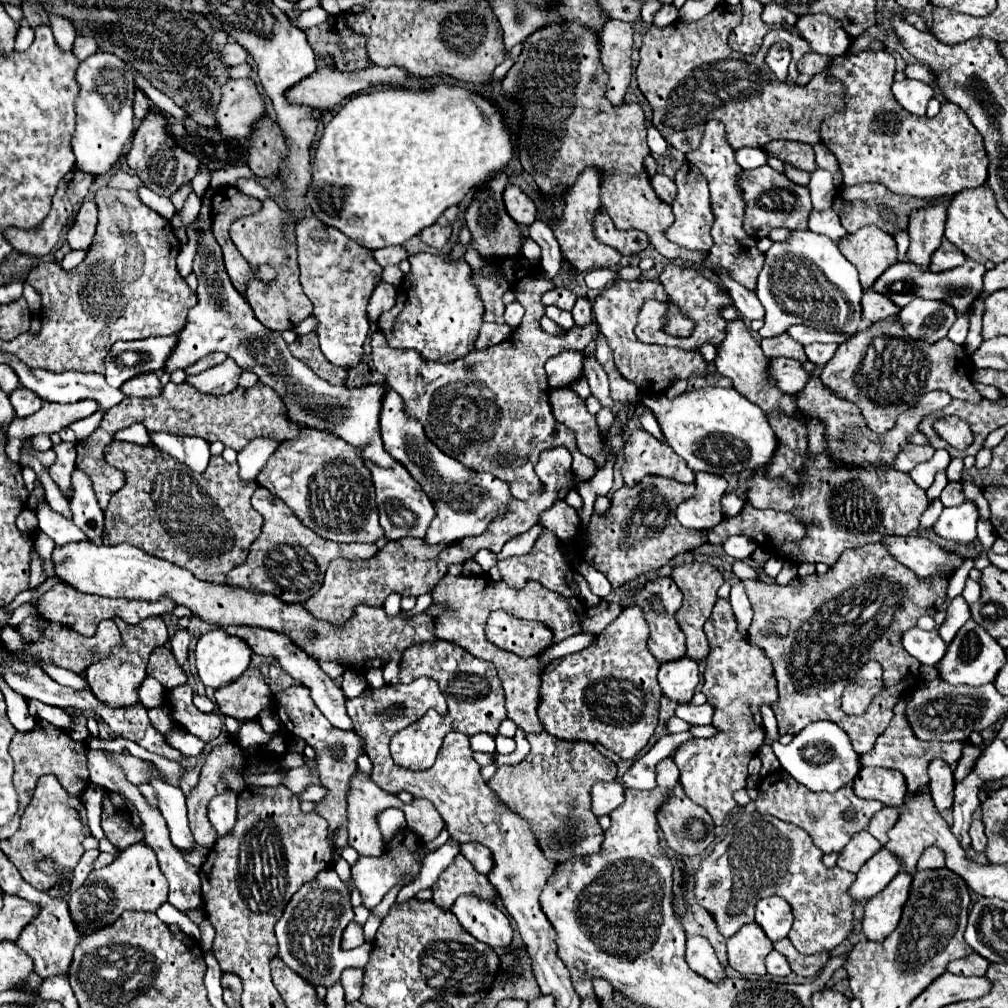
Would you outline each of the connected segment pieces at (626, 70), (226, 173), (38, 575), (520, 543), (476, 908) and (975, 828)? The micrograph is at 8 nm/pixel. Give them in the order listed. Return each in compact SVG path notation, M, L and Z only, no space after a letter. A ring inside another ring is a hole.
M608 20L600 34L602 64L610 74L608 98L612 104L624 102L626 88L632 78L632 46L634 46L634 22Z
M247 165L245 167L226 166L226 168L212 172L210 185L218 190L218 188L224 188L224 186L233 186L239 178L253 178L256 182L260 180Z
M32 550L32 572L30 572L30 588L36 588L38 584L42 584L46 578L42 574L42 560L36 556L36 552Z
M536 524L532 530L524 532L524 534L518 534L514 540L510 540L502 552L498 554L500 558L508 558L508 556L518 556L518 554L528 554L528 550L532 548L532 544L536 542L536 538L544 532L544 526L542 524Z
M464 894L454 902L452 912L462 928L480 942L492 948L510 946L510 920L494 906L494 902L484 902L484 898L476 898L474 894Z
M974 818L972 820L970 838L972 838L972 848L976 852L984 852L984 848L986 848L986 836L984 836L984 824L982 824L980 818Z

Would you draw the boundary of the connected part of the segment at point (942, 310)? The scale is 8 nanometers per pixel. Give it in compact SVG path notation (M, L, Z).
M914 298L898 312L908 336L936 342L948 334L948 328L956 320L956 310L946 302L928 298Z

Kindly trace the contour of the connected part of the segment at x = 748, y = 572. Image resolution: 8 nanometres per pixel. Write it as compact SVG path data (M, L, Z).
M736 560L732 564L732 572L740 578L740 580L754 580L754 582L760 582L760 572L754 570L748 562L744 560Z

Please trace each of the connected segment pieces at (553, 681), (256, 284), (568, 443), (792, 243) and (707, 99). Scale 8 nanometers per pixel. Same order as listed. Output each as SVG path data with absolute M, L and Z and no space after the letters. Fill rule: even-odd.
M626 606L620 616L600 634L594 638L592 644L580 652L562 656L552 660L546 670L542 672L542 686L540 686L540 704L538 704L538 718L544 726L544 732L562 738L562 740L586 740L592 744L604 744L612 748L620 758L634 758L640 752L654 728L658 724L658 710L660 710L660 684L656 680L660 662L650 654L648 646L648 626L644 622L644 614L638 606Z
M266 200L262 210L238 218L230 226L230 238L236 244L236 248L242 252L242 256L252 266L252 272L258 274L260 266L270 266L276 272L276 278L270 282L260 280L254 276L248 282L248 288L244 292L248 304L252 306L256 318L270 330L284 332L288 328L294 328L304 318L312 314L312 302L308 302L306 294L300 286L300 270L298 270L298 254L296 254L296 238L294 238L294 226L288 226L288 212L282 210L274 200Z
M540 276L522 278L522 282L514 284L514 294L526 310L520 330L508 340L490 346L488 350L474 350L468 356L448 364L424 362L416 350L390 348L380 332L372 334L374 368L384 374L386 384L402 396L404 412L422 422L428 438L432 438L432 442L436 442L444 454L456 458L470 470L490 472L496 478L506 480L512 486L512 496L518 500L530 498L530 494L544 490L536 478L534 466L538 462L538 454L546 448L568 448L574 458L572 470L582 480L592 478L596 472L592 458L584 456L578 450L572 430L556 422L552 416L548 404L550 388L544 384L544 364L550 356L556 356L562 350L582 350L592 338L598 336L600 340L596 348L596 360L600 360L604 372L608 374L610 396L622 402L634 402L640 398L636 384L624 380L616 370L612 352L594 322L584 326L584 330L580 330L580 326L574 326L562 336L550 336L542 330L540 319L544 316L545 306L541 297L552 288L555 288L552 280ZM460 406L466 406L470 410L466 418L458 416Z
M796 230L786 242L776 242L772 248L766 252L766 262L764 268L758 276L758 286L756 294L766 310L764 326L758 330L760 338L774 338L782 334L786 328L792 324L804 324L814 330L828 330L834 334L856 334L860 324L862 324L862 310L860 310L860 298L864 294L860 282L858 282L858 270L848 262L836 242L832 242L828 236L814 234L810 230Z
M722 2L712 14L704 16L698 22L682 22L676 20L672 22L672 26L650 26L650 30L644 36L644 44L640 48L640 64L636 68L636 80L638 80L638 88L642 90L642 94L646 96L646 100L650 102L652 110L654 110L654 126L662 132L662 136L666 138L666 142L670 146L674 146L676 150L696 150L700 146L700 138L704 132L704 126L710 118L718 118L724 122L726 132L728 132L728 142L734 150L740 150L744 146L750 148L764 148L768 142L772 140L798 140L798 142L806 142L806 144L816 144L820 142L820 122L828 116L828 114L836 114L840 110L844 110L846 106L846 98L844 98L845 87L838 80L829 81L826 76L830 72L830 66L824 68L822 72L814 74L812 80L806 86L794 86L794 82L798 80L798 68L796 62L812 52L812 46L808 46L808 40L802 36L796 36L784 28L776 28L770 30L764 36L764 42L760 46L760 50L752 56L744 56L734 52L728 46L728 36L730 32L742 22L744 12L742 6L732 6L728 2ZM774 42L788 42L792 46L792 76L790 82L778 82L772 72L764 66L764 52L768 50L768 46L772 46Z

